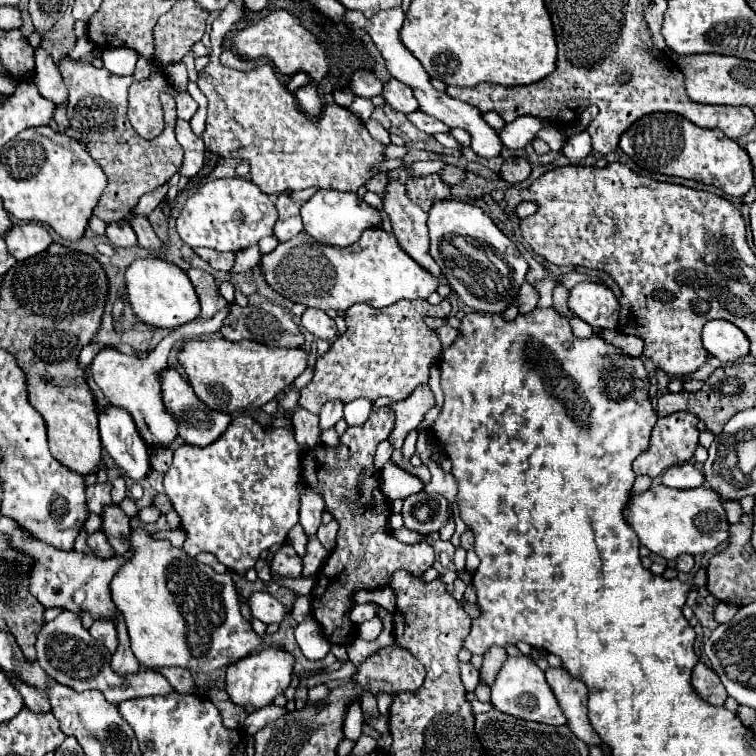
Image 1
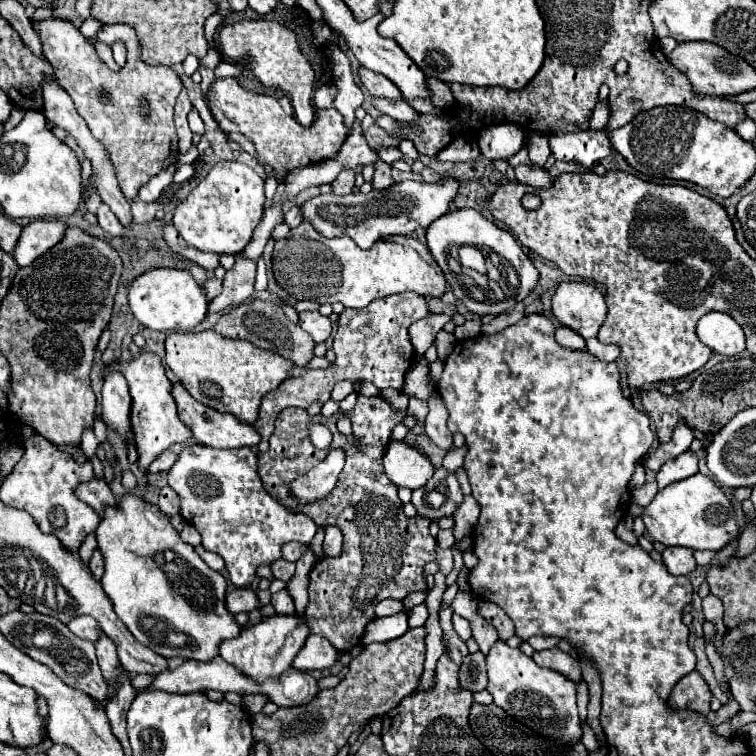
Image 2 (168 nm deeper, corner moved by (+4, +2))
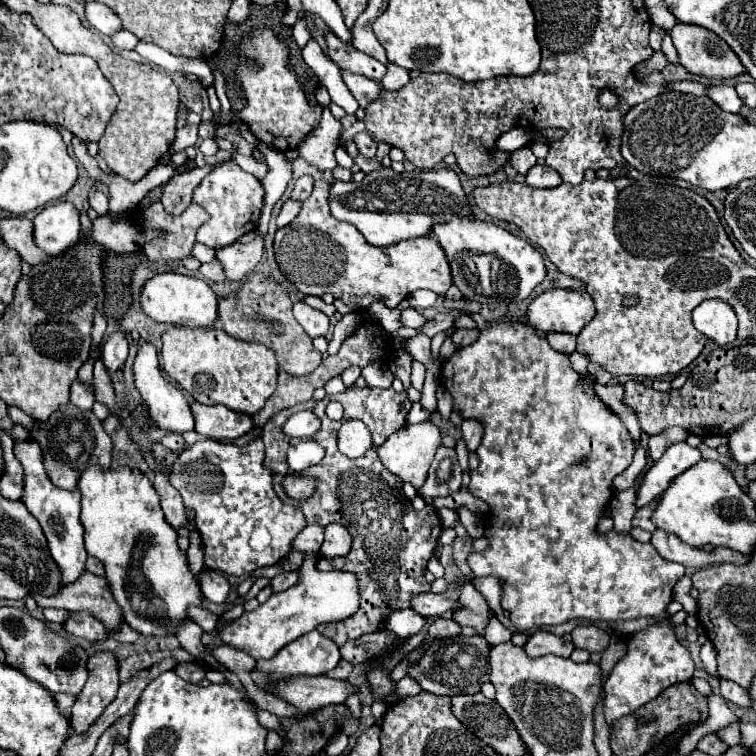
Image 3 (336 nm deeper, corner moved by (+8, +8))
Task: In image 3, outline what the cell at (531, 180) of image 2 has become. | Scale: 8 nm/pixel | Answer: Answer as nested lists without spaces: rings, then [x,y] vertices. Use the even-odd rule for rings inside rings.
[[[535,164],[529,174],[525,176],[525,182],[533,188],[557,188],[563,180],[561,176],[557,174],[557,170],[549,168],[549,166],[539,166]]]

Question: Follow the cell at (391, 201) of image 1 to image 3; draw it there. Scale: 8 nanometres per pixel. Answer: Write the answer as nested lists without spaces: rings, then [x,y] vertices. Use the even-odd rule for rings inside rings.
[[[365,132],[365,134],[355,134],[353,142],[357,144],[359,154],[363,154],[365,158],[373,158],[373,156],[375,156],[375,152],[377,152],[377,144],[375,144],[375,140],[373,140],[367,132]]]

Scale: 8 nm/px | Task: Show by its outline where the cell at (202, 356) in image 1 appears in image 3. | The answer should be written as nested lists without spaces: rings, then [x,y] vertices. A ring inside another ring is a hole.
[[[173,326],[161,336],[163,370],[199,404],[225,404],[235,412],[255,414],[275,392],[277,360],[263,344],[241,342],[219,328],[197,330]]]

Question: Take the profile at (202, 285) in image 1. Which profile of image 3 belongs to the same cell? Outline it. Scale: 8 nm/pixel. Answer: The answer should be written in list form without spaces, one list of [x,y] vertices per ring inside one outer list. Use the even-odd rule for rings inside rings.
[[[213,260],[213,262],[209,262],[209,264],[201,264],[199,272],[201,272],[205,278],[213,280],[213,282],[223,282],[223,280],[225,280],[225,272],[223,272],[219,260]]]

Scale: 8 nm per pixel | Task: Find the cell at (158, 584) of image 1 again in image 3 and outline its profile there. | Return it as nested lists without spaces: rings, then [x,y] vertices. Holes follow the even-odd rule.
[[[97,464],[89,466],[79,476],[77,490],[81,494],[81,524],[85,528],[85,548],[91,556],[99,558],[105,564],[105,578],[111,584],[111,592],[117,604],[123,608],[125,622],[145,636],[173,634],[181,618],[187,616],[187,606],[201,606],[203,594],[199,578],[189,570],[185,552],[181,552],[177,546],[177,532],[165,522],[163,510],[159,506],[159,494],[151,486],[149,478],[137,468],[101,468]]]

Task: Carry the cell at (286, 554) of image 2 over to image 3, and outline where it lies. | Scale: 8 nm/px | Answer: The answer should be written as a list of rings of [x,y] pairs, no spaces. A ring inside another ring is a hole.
[[[319,524],[305,526],[305,530],[301,530],[301,534],[297,536],[297,540],[293,542],[293,550],[319,552],[319,548],[323,544],[323,532],[325,532],[325,528],[319,526]]]

